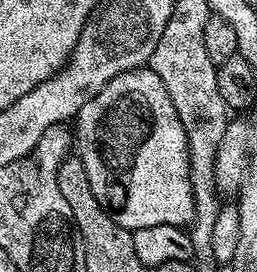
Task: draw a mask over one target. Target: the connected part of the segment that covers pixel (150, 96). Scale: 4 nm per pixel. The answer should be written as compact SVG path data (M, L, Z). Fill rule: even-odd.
M141 66L118 74L106 86L102 86L102 90L98 90L98 94L94 98L90 98L90 102L86 102L86 106L82 106L82 110L74 117L75 124L74 148L82 158L82 166L86 166L86 174L90 178L90 190L94 190L94 198L98 198L102 210L106 210L106 214L110 214L110 218L114 218L114 222L118 222L118 226L131 230L141 228L146 220L149 224L179 224L181 226L191 225L195 221L196 203L190 186L186 130L178 118L178 110L174 110L174 102L170 102L170 94L166 91L166 86L162 86L162 78L158 78L158 74L154 74L152 68Z

